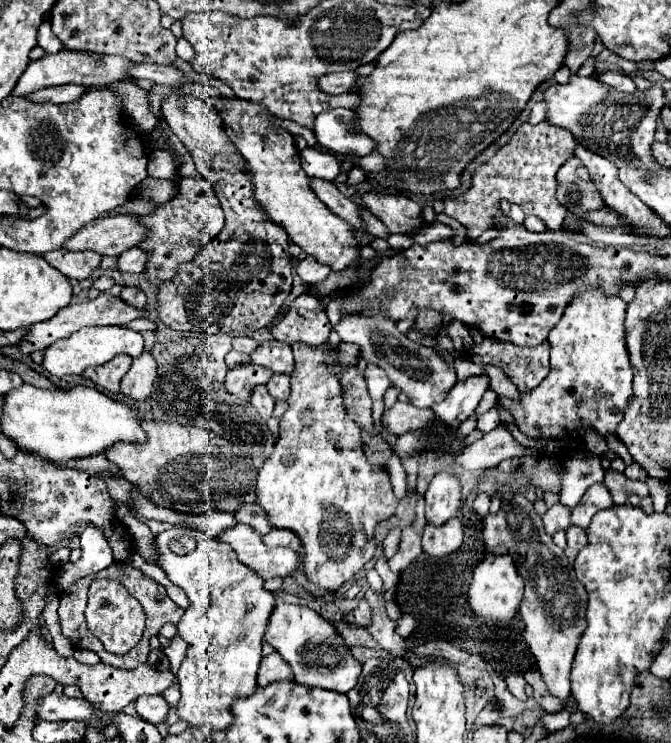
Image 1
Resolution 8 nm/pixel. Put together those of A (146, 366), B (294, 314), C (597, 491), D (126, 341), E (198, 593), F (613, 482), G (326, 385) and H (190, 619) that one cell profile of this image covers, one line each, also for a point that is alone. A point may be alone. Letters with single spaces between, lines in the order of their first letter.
A
B
C
D
E H
F
G

